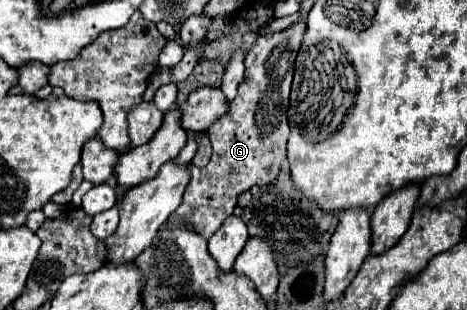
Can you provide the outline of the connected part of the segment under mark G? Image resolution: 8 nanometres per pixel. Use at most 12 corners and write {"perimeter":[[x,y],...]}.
{"perimeter":[[305,21],[257,37],[167,225],[209,239],[289,139]]}

